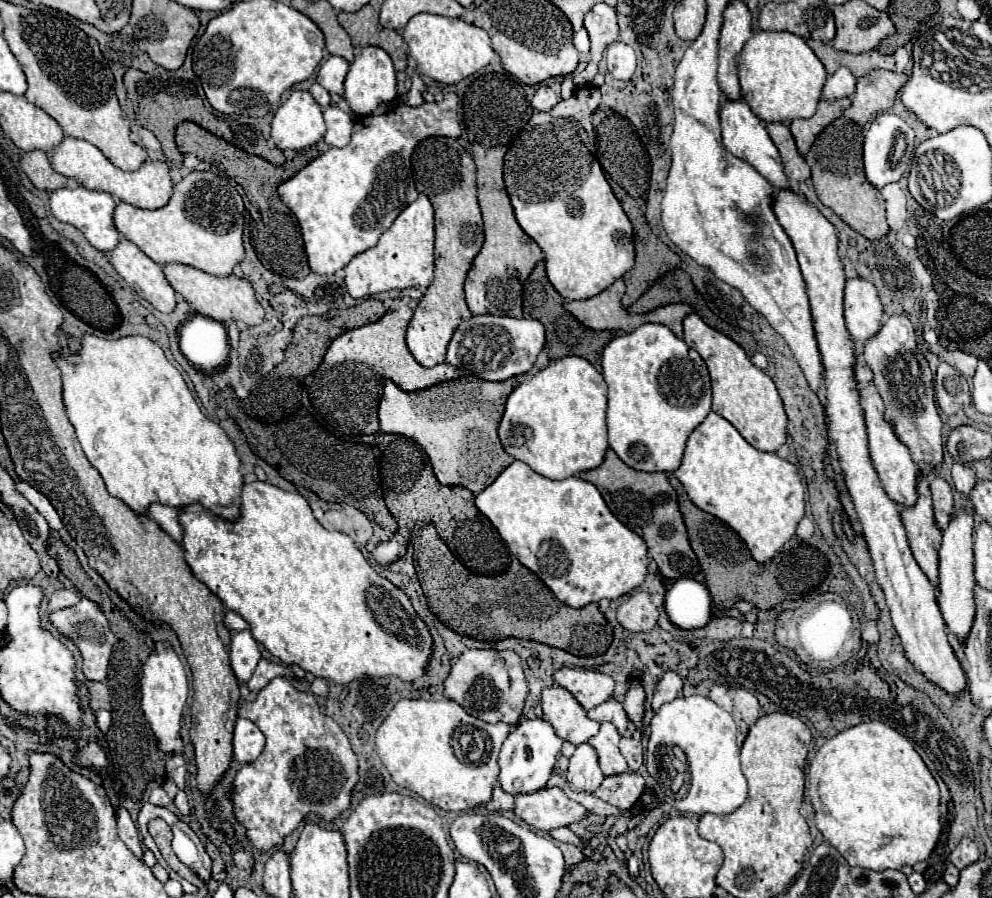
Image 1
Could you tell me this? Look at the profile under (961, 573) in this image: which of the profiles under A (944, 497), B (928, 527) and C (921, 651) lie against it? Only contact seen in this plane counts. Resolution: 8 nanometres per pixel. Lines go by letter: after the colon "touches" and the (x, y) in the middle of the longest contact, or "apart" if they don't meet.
A: touches (949, 521)
B: touches (938, 559)
C: touches (941, 613)

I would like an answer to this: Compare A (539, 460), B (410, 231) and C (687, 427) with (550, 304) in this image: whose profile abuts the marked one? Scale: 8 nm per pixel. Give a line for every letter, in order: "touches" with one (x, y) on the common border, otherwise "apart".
A: touches (578, 356)
B: apart
C: touches (605, 345)

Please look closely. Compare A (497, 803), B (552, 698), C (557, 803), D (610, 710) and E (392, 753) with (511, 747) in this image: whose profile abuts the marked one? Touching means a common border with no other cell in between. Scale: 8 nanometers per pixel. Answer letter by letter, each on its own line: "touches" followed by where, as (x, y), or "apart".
A: touches (504, 790)
B: touches (553, 729)
C: touches (531, 792)
D: apart
E: touches (499, 753)

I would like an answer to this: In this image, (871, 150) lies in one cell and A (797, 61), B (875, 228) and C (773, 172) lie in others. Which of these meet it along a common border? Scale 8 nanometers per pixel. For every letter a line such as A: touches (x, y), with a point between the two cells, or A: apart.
A: apart
B: touches (863, 164)
C: apart

